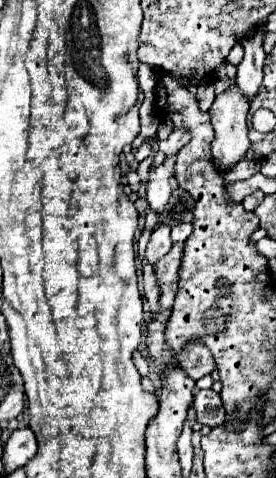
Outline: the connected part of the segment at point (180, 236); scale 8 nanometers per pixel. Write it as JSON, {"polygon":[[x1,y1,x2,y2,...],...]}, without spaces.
{"polygon":[[178,224,172,228,172,242,186,242,192,234,192,224]]}

